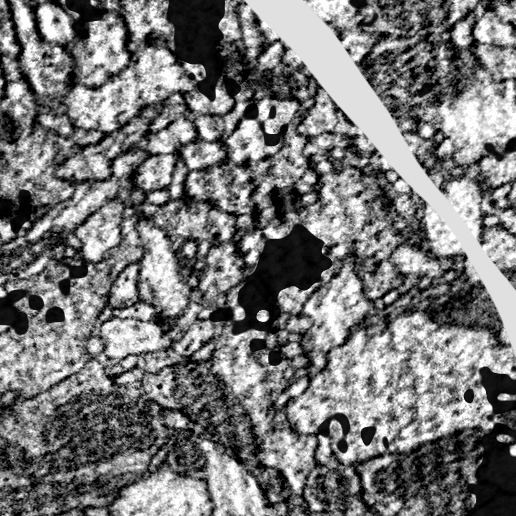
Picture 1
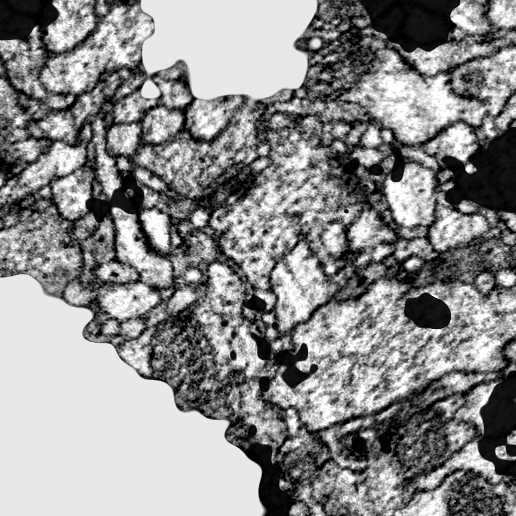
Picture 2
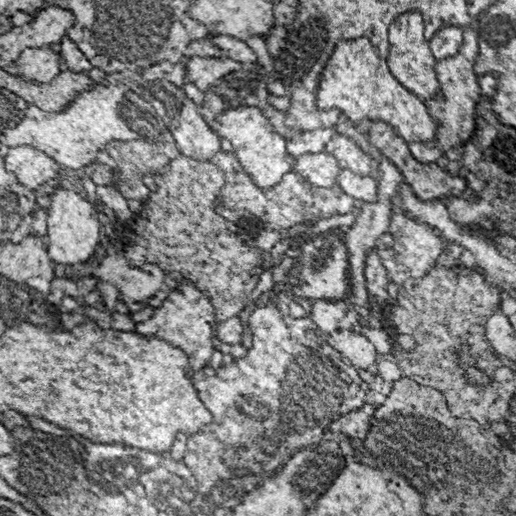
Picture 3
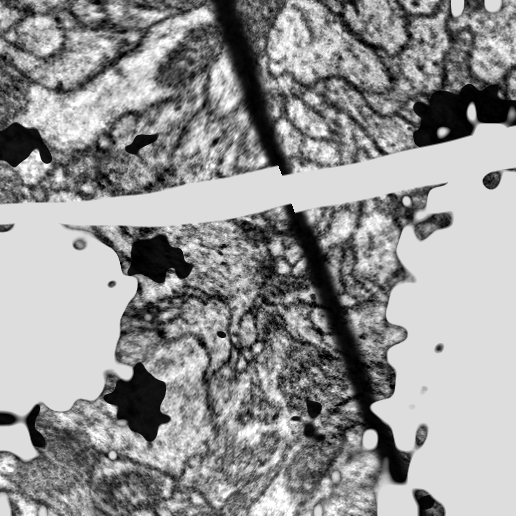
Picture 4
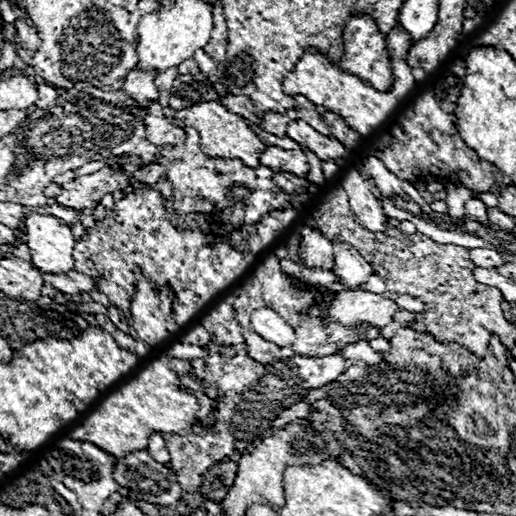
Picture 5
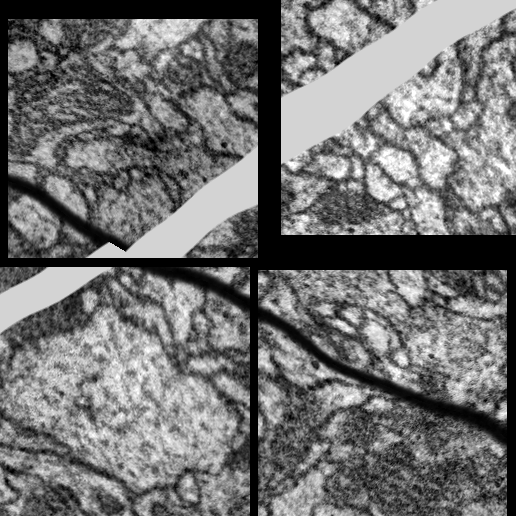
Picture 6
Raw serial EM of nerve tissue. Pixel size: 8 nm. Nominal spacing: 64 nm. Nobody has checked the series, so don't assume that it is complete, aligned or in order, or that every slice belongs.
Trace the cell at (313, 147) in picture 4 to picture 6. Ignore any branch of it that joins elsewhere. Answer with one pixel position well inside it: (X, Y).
(378, 186)

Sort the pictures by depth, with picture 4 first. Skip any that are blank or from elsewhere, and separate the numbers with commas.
4, 3, 2, 1, 5, 6

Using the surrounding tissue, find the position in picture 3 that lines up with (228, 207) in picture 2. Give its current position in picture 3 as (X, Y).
(247, 243)

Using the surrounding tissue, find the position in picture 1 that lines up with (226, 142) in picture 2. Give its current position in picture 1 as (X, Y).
(270, 168)

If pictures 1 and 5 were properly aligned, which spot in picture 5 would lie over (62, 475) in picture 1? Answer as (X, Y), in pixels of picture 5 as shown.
(462, 470)

